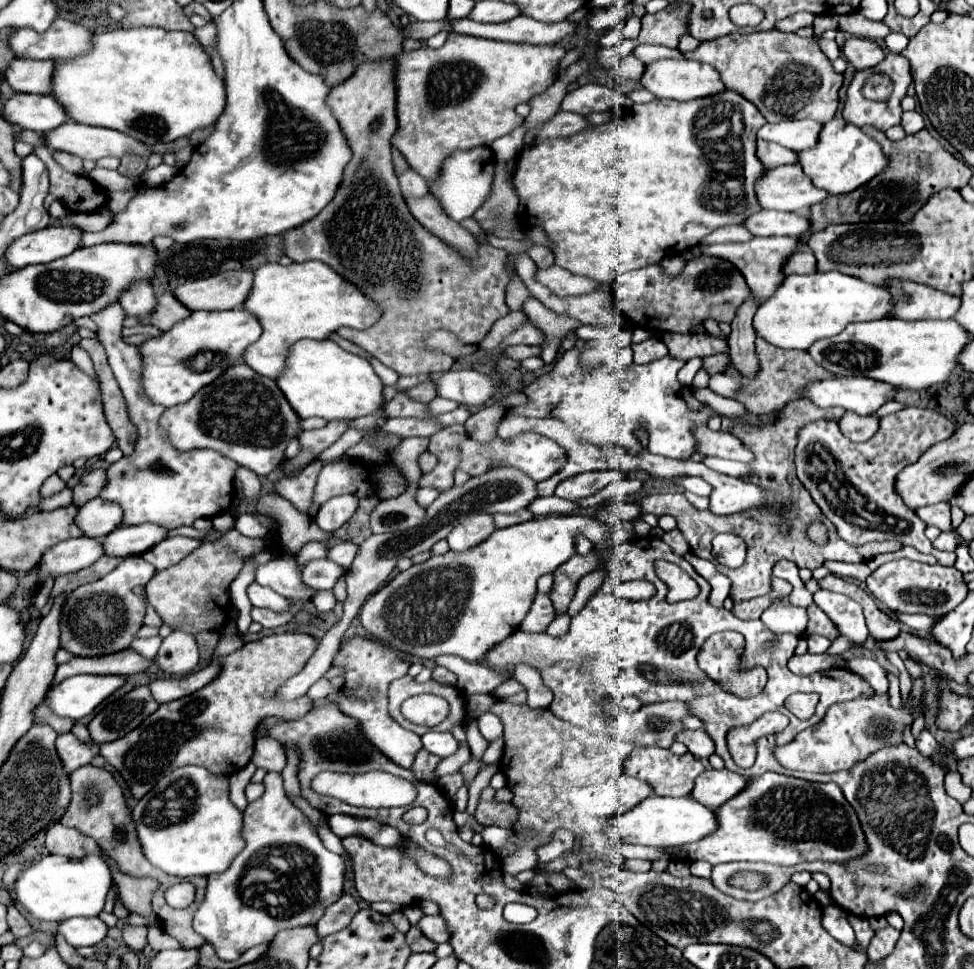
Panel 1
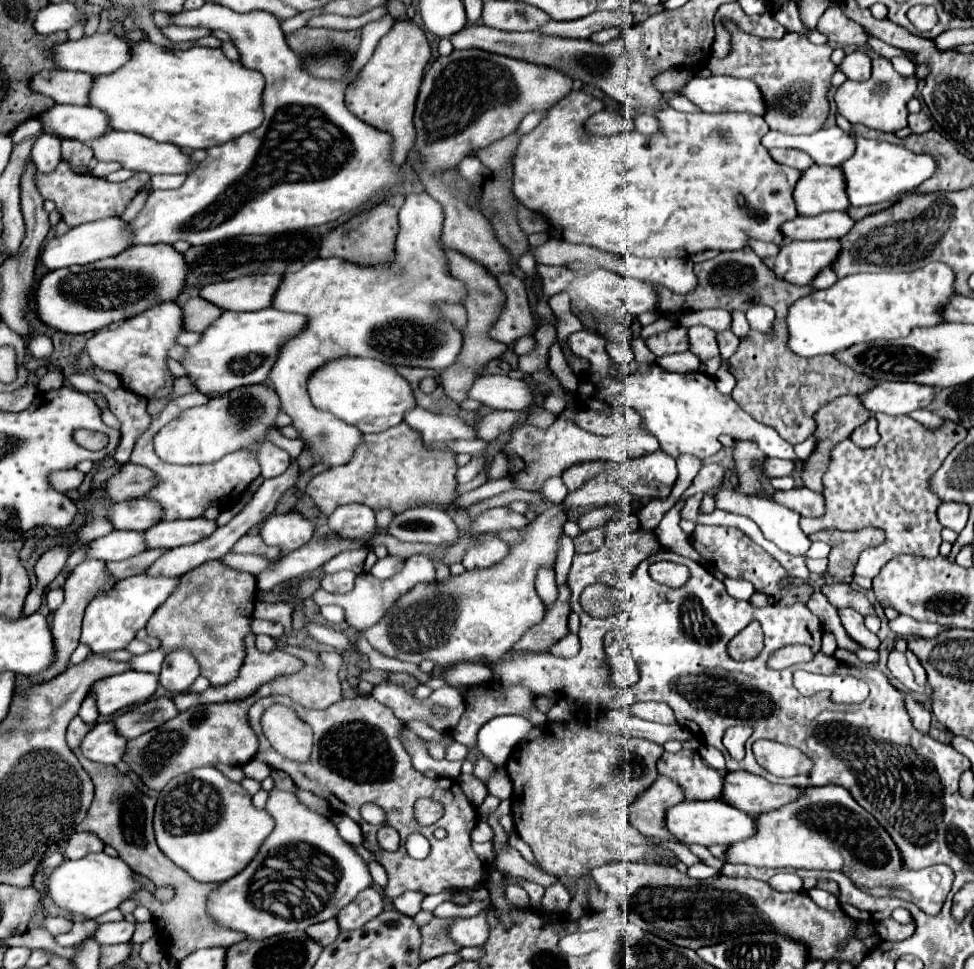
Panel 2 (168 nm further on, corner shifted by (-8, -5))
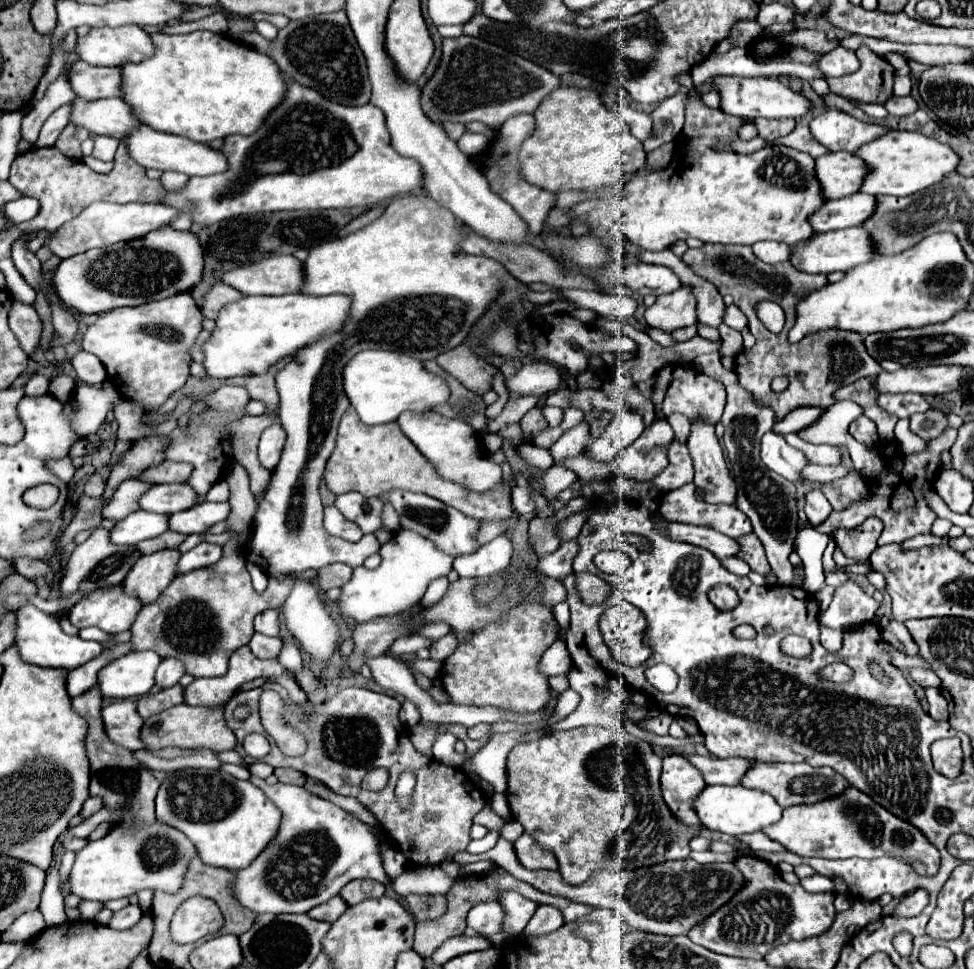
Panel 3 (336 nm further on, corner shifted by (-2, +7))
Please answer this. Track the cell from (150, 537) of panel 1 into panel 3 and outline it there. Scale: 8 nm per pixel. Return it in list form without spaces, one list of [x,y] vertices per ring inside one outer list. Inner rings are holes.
[[[202,502],[198,506],[192,506],[188,510],[170,514],[170,524],[168,528],[180,534],[194,534],[194,532],[204,532],[212,524],[228,518],[230,514],[230,504],[228,502]]]

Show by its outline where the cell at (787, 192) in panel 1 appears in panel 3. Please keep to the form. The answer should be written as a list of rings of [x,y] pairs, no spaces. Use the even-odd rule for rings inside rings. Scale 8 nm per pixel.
[[[828,152],[816,158],[816,180],[826,200],[858,192],[864,174],[864,162],[850,152]]]

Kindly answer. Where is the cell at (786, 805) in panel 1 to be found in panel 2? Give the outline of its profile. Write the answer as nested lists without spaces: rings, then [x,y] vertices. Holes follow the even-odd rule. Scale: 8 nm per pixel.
[[[842,786],[804,788],[804,796],[796,804],[786,804],[776,812],[758,816],[760,832],[756,832],[752,840],[728,846],[726,862],[766,868],[790,866],[806,870],[838,870],[866,892],[874,894],[874,888],[878,888],[878,894],[880,890],[886,894],[904,894],[910,902],[930,914],[940,912],[942,900],[952,888],[952,868],[950,876],[944,876],[946,866],[922,870],[906,868],[900,850],[888,832]]]

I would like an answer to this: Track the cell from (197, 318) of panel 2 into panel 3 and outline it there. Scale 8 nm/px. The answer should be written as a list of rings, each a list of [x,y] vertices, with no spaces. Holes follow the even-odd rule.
[[[216,282],[216,284],[210,286],[208,292],[204,294],[204,304],[200,306],[200,312],[202,312],[204,318],[212,318],[212,320],[214,320],[216,314],[218,314],[218,310],[220,310],[224,304],[234,302],[234,300],[238,300],[238,298],[242,298],[242,294],[240,294],[238,290],[226,286],[226,284],[222,284],[222,282]]]

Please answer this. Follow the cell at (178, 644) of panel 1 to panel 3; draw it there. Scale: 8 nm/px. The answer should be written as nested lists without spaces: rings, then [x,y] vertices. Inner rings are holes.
[[[172,656],[162,658],[162,664],[156,670],[156,686],[158,688],[170,688],[178,684],[178,680],[186,674],[186,668],[180,660],[174,660]]]

